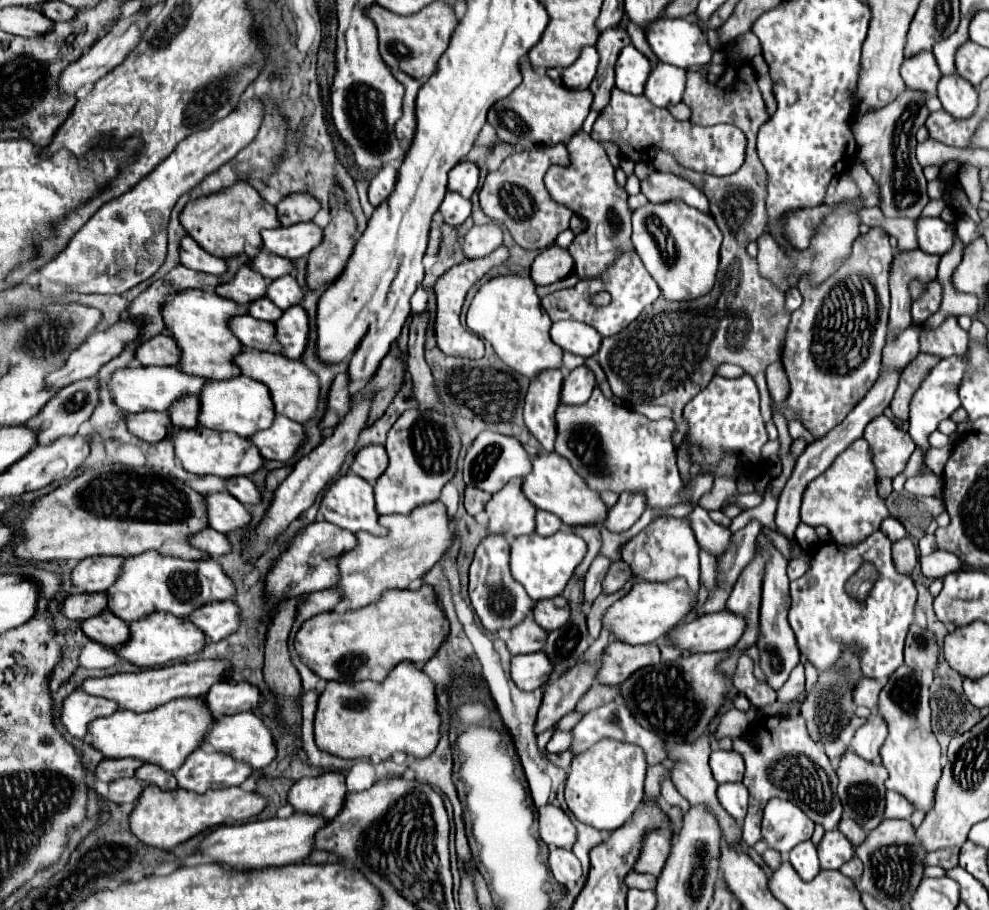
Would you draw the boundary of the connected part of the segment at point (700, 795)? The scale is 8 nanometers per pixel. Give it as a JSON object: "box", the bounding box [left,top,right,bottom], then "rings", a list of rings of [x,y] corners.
{"box":[668,734,772,876],"rings":[[[702,734],[702,736],[700,736],[698,740],[694,740],[692,744],[668,744],[668,758],[676,762],[674,770],[670,772],[672,782],[674,782],[676,790],[690,802],[690,806],[706,806],[706,808],[714,814],[714,818],[718,820],[718,826],[720,826],[720,830],[722,830],[722,838],[724,838],[724,842],[726,842],[730,848],[734,848],[736,852],[748,854],[748,856],[750,856],[758,866],[762,866],[762,868],[766,870],[766,874],[770,876],[772,872],[770,872],[770,868],[766,866],[766,862],[762,860],[762,856],[760,856],[754,848],[742,844],[742,832],[740,832],[736,820],[730,818],[730,814],[720,806],[720,802],[718,802],[718,798],[716,798],[718,782],[714,780],[714,776],[712,776],[712,772],[710,772],[710,766],[708,766],[708,756],[710,756],[712,752],[712,742],[710,742],[710,740],[712,740],[710,734]]]}

